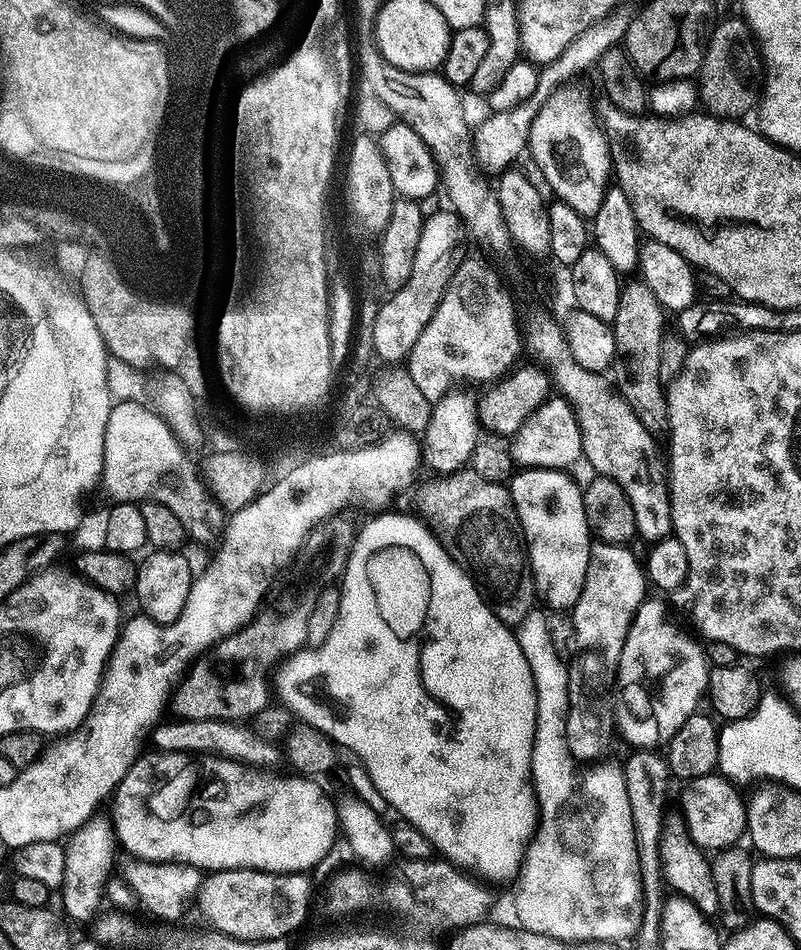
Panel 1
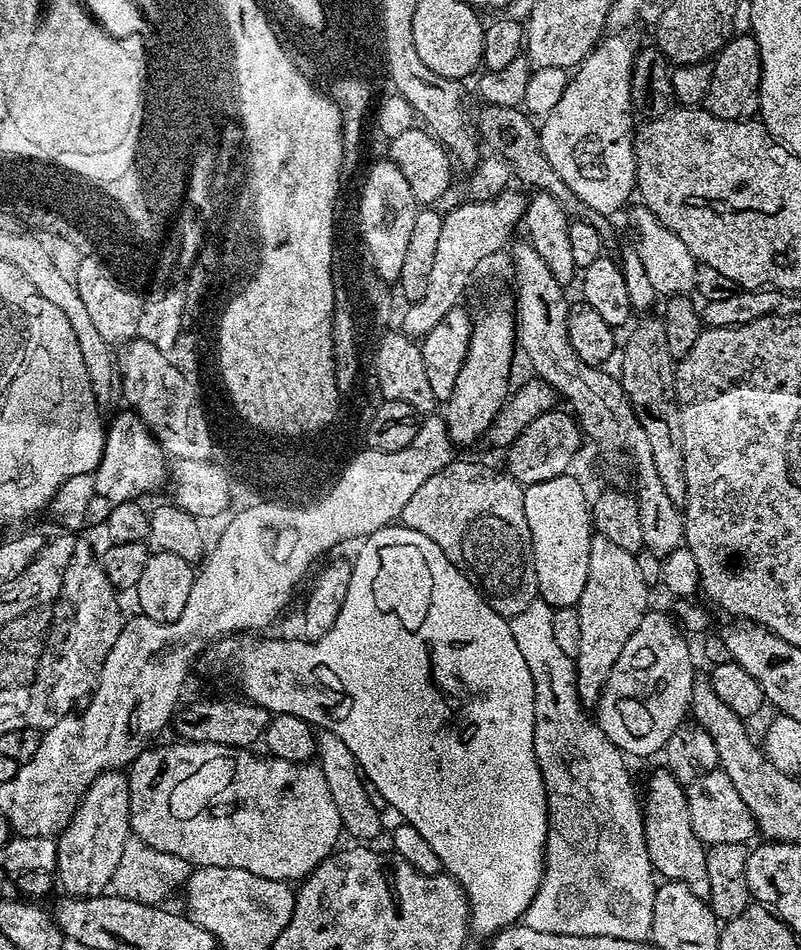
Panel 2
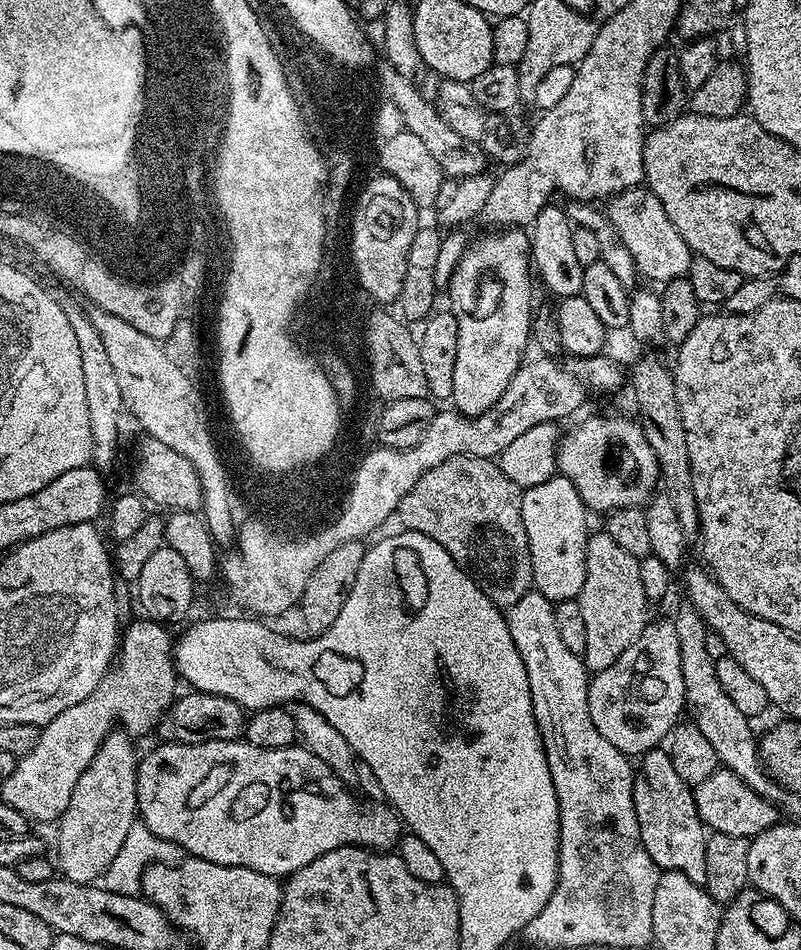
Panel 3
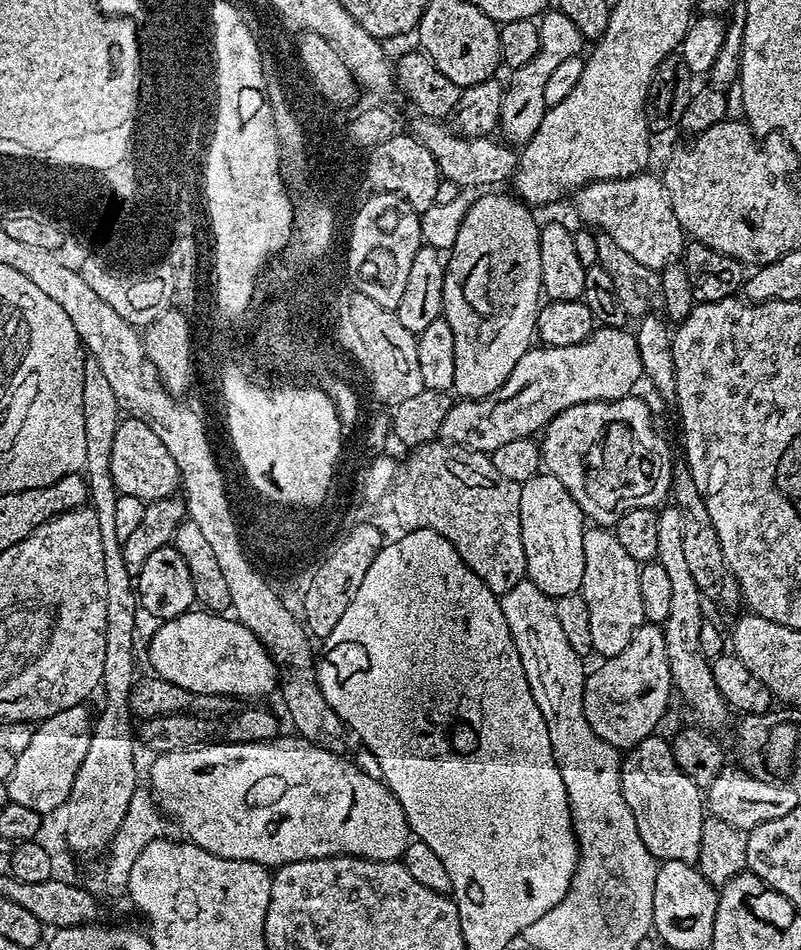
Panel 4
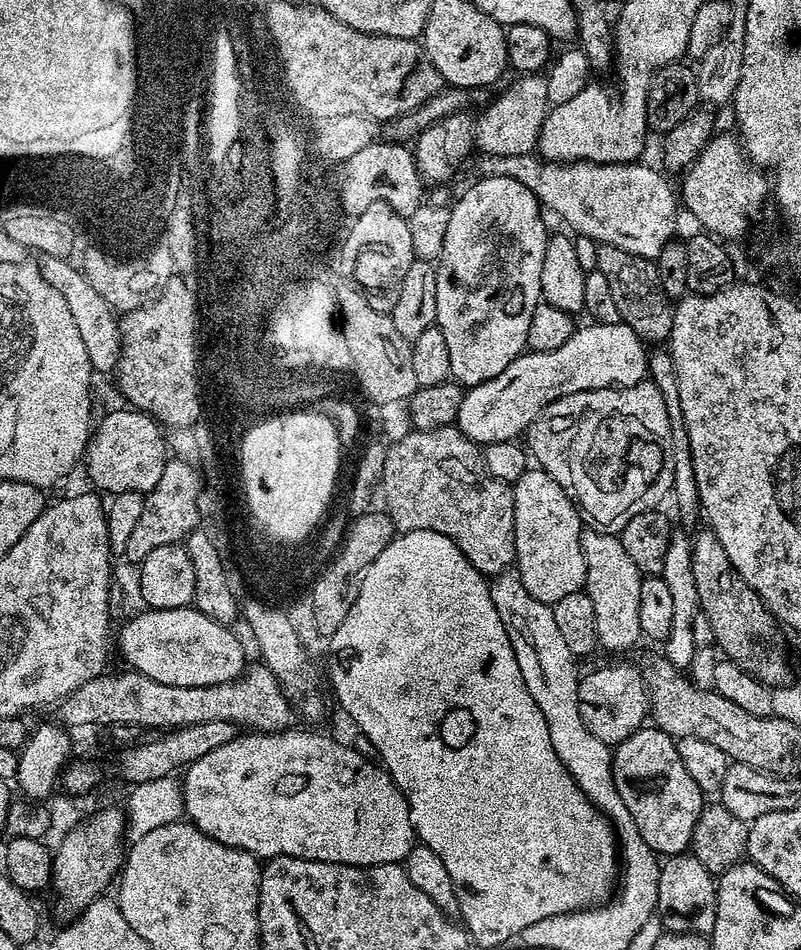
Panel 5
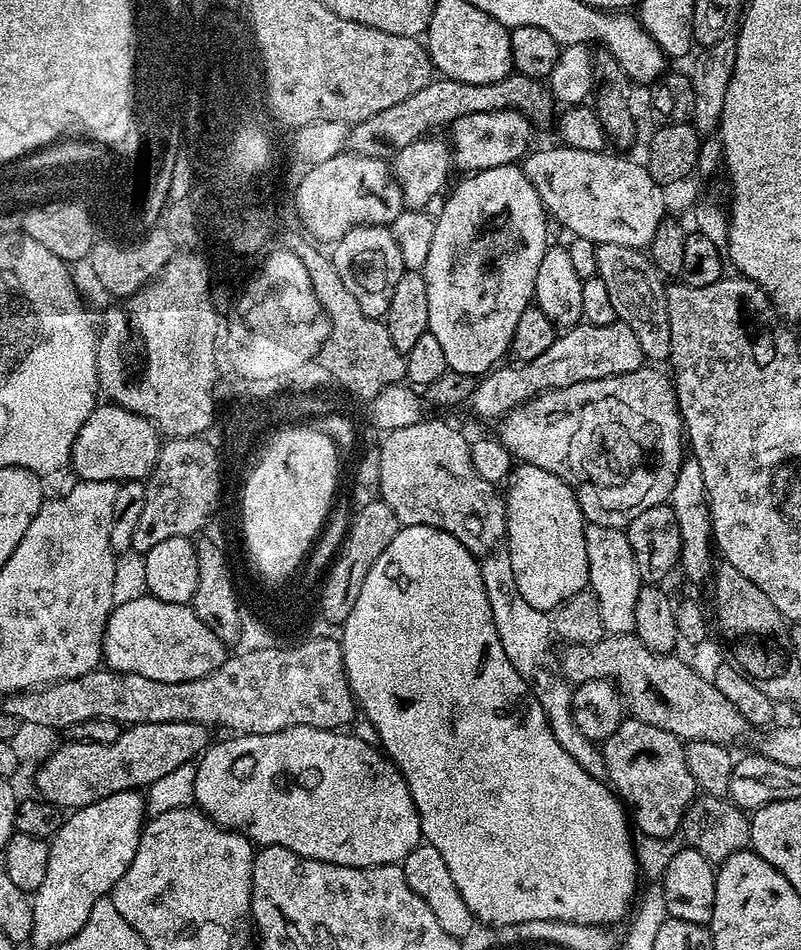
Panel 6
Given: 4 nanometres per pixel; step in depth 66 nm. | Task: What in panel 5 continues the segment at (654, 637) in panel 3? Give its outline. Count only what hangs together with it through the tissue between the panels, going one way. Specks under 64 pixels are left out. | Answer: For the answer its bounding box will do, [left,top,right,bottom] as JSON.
[578,664,650,746]

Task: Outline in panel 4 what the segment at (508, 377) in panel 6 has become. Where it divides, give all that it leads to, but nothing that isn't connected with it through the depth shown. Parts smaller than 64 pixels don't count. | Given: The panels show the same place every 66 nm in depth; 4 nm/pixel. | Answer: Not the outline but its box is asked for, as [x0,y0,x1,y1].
[440,327,644,454]

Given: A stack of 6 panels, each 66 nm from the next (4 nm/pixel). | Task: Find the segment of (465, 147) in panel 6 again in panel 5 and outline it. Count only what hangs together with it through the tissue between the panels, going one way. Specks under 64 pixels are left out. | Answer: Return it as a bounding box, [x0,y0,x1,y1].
[474,74,550,156]

